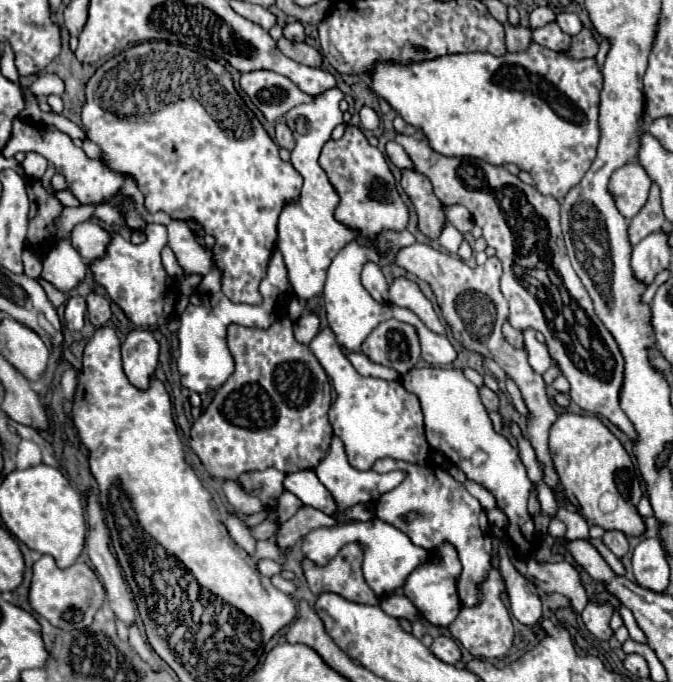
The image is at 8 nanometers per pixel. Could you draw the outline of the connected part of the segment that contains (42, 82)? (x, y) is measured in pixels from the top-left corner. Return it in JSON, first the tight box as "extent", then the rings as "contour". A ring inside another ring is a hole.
{"extent":[29,74,64,98],"contour":[[[43,74],[43,76],[39,76],[39,78],[29,86],[29,92],[31,92],[31,96],[35,96],[35,98],[49,95],[62,96],[64,91],[64,82],[57,74]]]}

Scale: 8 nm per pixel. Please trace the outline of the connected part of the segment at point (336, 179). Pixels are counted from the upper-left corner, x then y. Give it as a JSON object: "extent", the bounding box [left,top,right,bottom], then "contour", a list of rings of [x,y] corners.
{"extent":[321,126,409,236],"contour":[[[347,126],[341,140],[329,140],[325,144],[321,150],[321,166],[341,196],[337,220],[359,230],[363,236],[375,236],[383,230],[403,230],[407,226],[409,210],[395,188],[395,178],[385,156],[367,142],[357,126]]]}

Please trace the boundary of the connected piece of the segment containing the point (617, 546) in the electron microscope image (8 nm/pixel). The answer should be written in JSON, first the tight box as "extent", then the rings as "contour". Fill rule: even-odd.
{"extent":[603,532,629,558],"contour":[[[605,532],[603,542],[617,558],[623,558],[627,554],[627,550],[629,550],[629,540],[621,532]]]}

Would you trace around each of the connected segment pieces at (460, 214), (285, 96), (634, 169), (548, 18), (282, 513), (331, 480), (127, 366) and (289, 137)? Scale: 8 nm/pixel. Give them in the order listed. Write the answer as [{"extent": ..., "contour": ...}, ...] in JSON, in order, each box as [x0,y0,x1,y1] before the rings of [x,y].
[{"extent":[445,206,473,234],"contour":[[[449,206],[447,210],[445,210],[445,214],[447,214],[447,220],[461,232],[461,234],[469,234],[471,230],[473,230],[473,218],[471,218],[471,214],[467,212],[467,208],[463,208],[463,206]]]},{"extent":[239,72,313,122],"contour":[[[247,72],[241,74],[239,84],[251,102],[263,112],[267,122],[277,122],[287,110],[313,100],[313,96],[301,92],[289,78],[275,72]]]},{"extent":[609,162,651,218],"contour":[[[627,162],[619,170],[615,170],[609,180],[609,192],[615,200],[617,210],[625,218],[633,218],[643,208],[649,196],[649,186],[651,180],[639,162]]]},{"extent":[529,6,555,30],"contour":[[[537,6],[537,8],[529,14],[529,28],[535,30],[535,28],[545,26],[547,22],[553,22],[553,20],[555,20],[555,12],[553,12],[549,6]]]},{"extent":[276,490,301,522],"contour":[[[285,490],[278,498],[278,504],[276,507],[279,522],[287,522],[287,520],[289,520],[299,508],[301,508],[301,502],[299,502],[291,492]]]},{"extent":[315,436,405,512],"contour":[[[337,436],[331,442],[329,454],[321,460],[321,464],[315,468],[315,472],[317,472],[317,478],[323,482],[323,486],[333,494],[333,498],[337,502],[337,512],[341,512],[349,506],[355,506],[359,502],[375,502],[381,494],[397,488],[397,484],[401,484],[401,480],[405,478],[405,472],[401,472],[401,470],[393,470],[393,472],[387,472],[387,474],[379,474],[375,470],[365,470],[365,472],[355,470],[347,462],[345,446]]]},{"extent":[123,330,159,390],"contour":[[[131,330],[123,342],[123,370],[129,382],[147,390],[159,364],[159,342],[149,330]]]},{"extent":[275,120,295,150],"contour":[[[279,120],[277,126],[275,126],[275,142],[281,148],[287,148],[287,150],[295,148],[295,138],[293,138],[293,134],[289,132],[289,128],[287,128],[287,124],[283,120]]]}]

